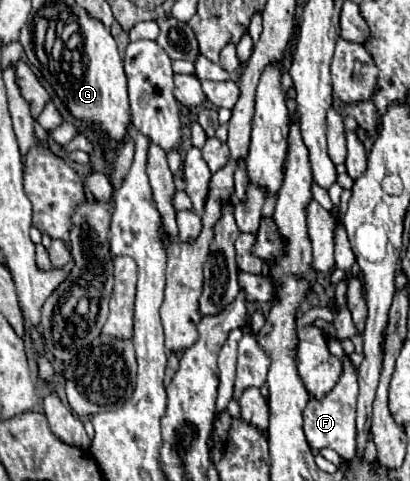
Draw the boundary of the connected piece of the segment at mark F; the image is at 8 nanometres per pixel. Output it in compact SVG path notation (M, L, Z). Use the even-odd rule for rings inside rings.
M339 339L329 341L329 347L335 347L335 357L339 357L343 361L343 373L341 373L341 379L337 381L337 385L333 387L333 391L327 397L323 397L321 401L309 399L309 403L303 411L305 437L309 441L309 447L313 447L313 449L329 447L329 449L337 451L343 457L343 461L353 461L353 457L355 457L355 437L357 437L357 431L355 431L355 401L357 401L357 395L359 395L359 383L357 383L359 371L351 363L351 359L345 353L345 349L341 347Z

